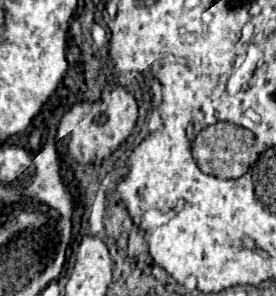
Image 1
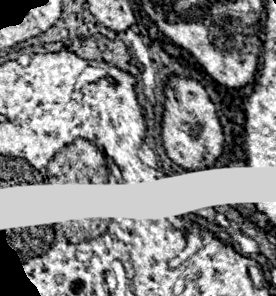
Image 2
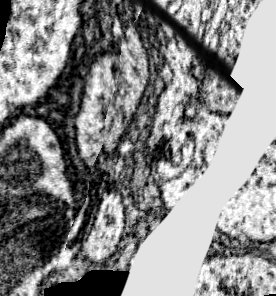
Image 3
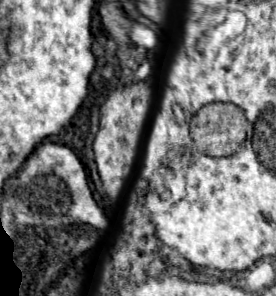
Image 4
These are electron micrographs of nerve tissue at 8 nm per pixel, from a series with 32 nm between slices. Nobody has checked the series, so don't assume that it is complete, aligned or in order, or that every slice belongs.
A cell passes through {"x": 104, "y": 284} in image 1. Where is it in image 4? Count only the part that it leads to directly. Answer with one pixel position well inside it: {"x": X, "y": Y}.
{"x": 130, "y": 134}

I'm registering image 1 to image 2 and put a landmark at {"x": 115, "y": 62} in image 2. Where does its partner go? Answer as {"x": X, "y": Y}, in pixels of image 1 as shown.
{"x": 126, "y": 212}

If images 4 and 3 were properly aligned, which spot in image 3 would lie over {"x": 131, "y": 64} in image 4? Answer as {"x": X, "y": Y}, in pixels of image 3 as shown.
{"x": 107, "y": 20}

